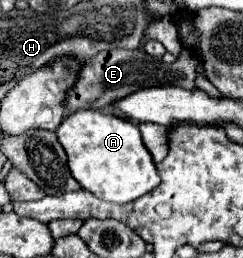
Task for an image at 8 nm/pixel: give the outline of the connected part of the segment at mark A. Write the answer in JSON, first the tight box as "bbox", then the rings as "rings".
{"bbox":[56,110,160,202],"rings":[[[80,110],[68,114],[56,130],[56,138],[66,150],[68,168],[78,184],[106,202],[132,202],[160,184],[160,176],[146,150],[138,126],[102,110]]]}

